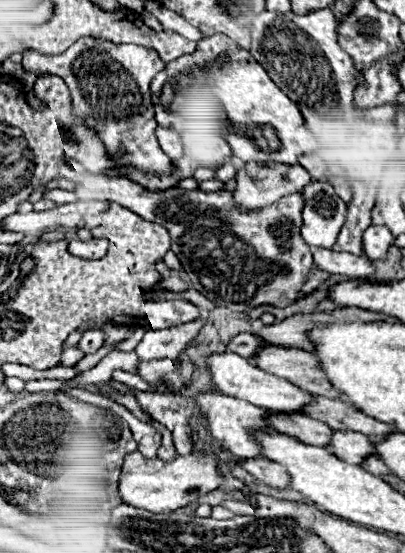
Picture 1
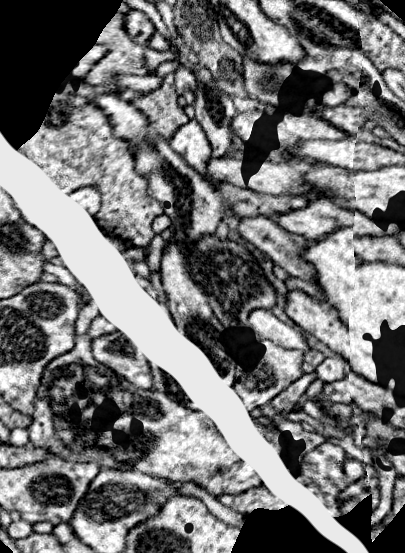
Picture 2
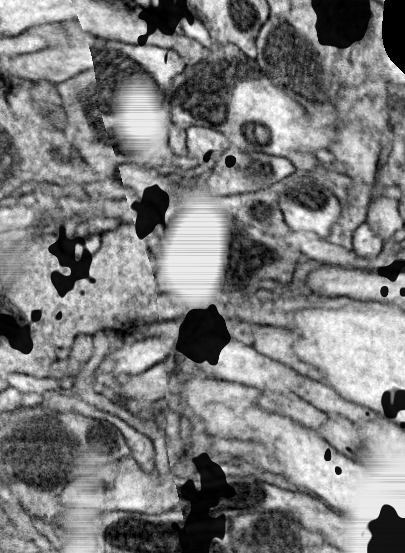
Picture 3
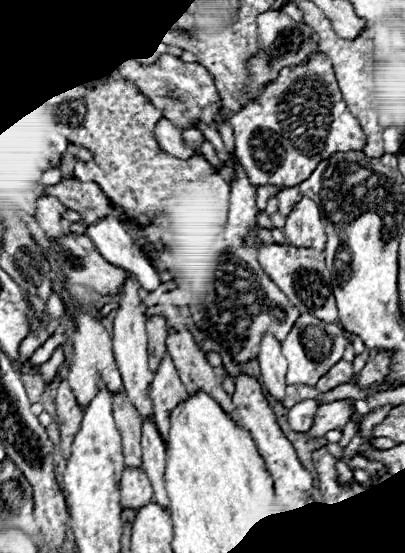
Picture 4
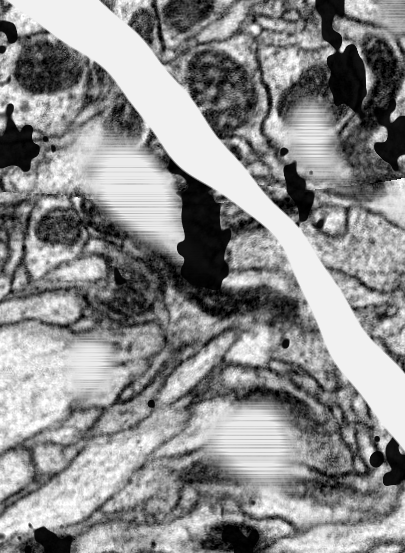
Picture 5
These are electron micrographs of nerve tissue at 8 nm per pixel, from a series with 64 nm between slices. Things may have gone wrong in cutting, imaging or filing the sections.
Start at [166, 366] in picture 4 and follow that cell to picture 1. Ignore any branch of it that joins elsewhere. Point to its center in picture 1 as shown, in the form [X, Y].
[293, 365]

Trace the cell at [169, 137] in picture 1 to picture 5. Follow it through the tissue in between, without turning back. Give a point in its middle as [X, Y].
[258, 170]

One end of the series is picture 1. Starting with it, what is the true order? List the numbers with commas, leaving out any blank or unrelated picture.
1, 3, 4, 2, 5

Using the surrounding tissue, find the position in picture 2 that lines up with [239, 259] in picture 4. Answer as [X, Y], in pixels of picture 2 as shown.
[189, 266]

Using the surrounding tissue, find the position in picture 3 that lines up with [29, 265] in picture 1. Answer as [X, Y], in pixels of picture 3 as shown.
[23, 262]

